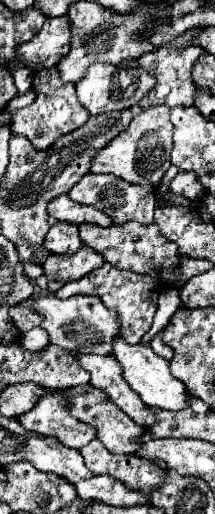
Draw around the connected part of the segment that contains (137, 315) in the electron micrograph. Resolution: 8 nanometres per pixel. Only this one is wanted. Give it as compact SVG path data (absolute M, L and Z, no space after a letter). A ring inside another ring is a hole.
M106 263L98 271L92 271L90 275L82 277L82 279L62 285L56 291L56 297L58 299L68 299L74 295L96 295L96 297L100 297L106 307L120 311L122 339L126 339L126 343L130 343L130 345L138 345L142 335L152 327L152 317L156 311L158 293L160 293L160 285L156 283L156 279L152 279L148 275L136 275L132 271L120 271L120 269L112 267L110 263Z

